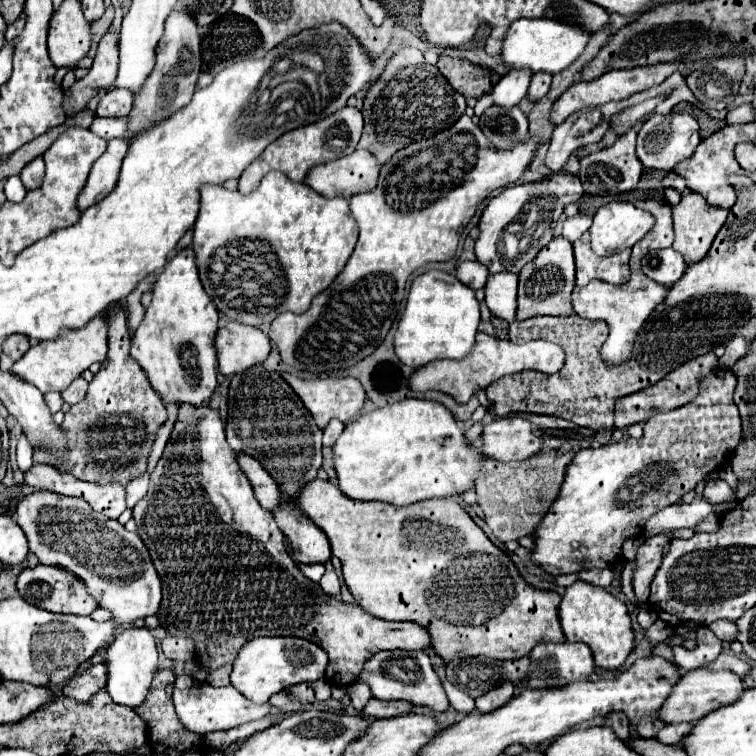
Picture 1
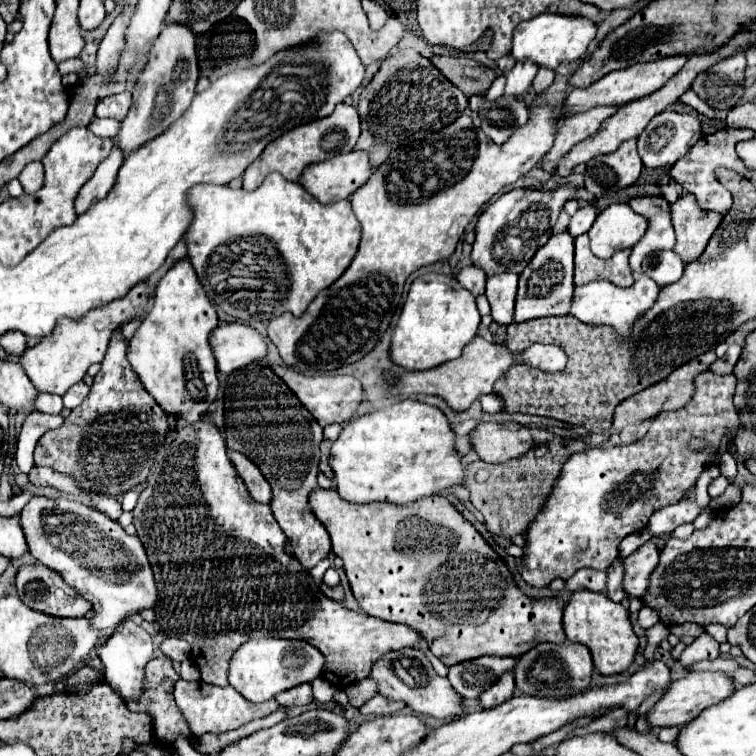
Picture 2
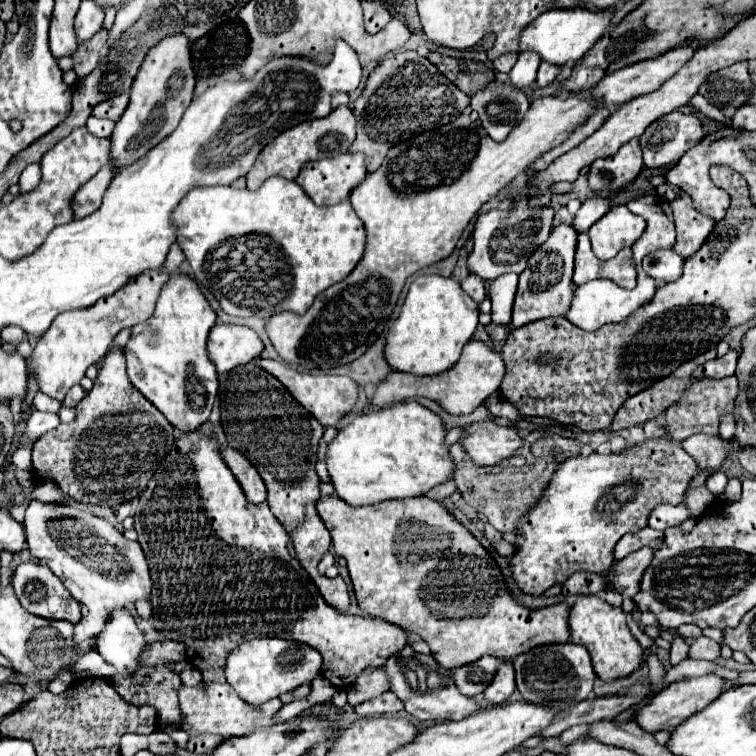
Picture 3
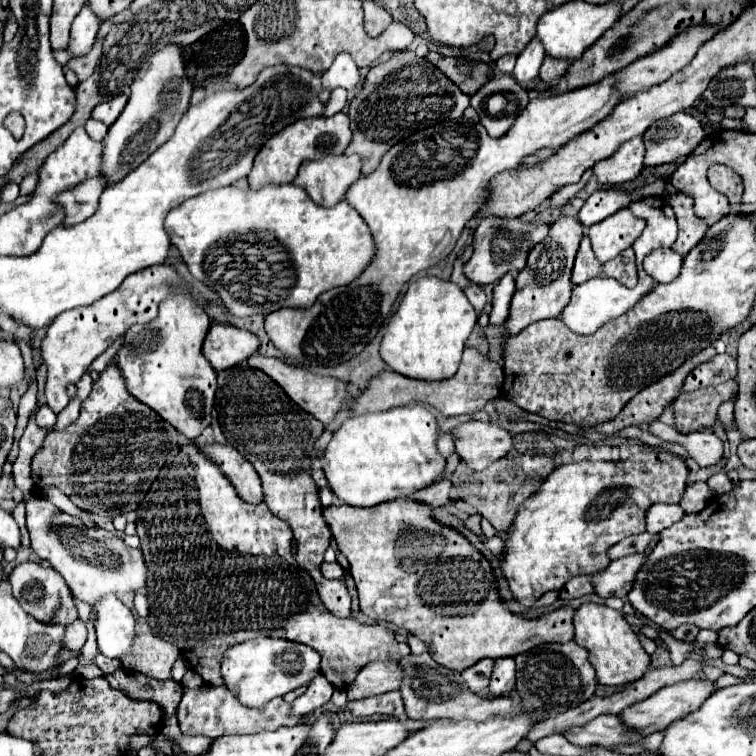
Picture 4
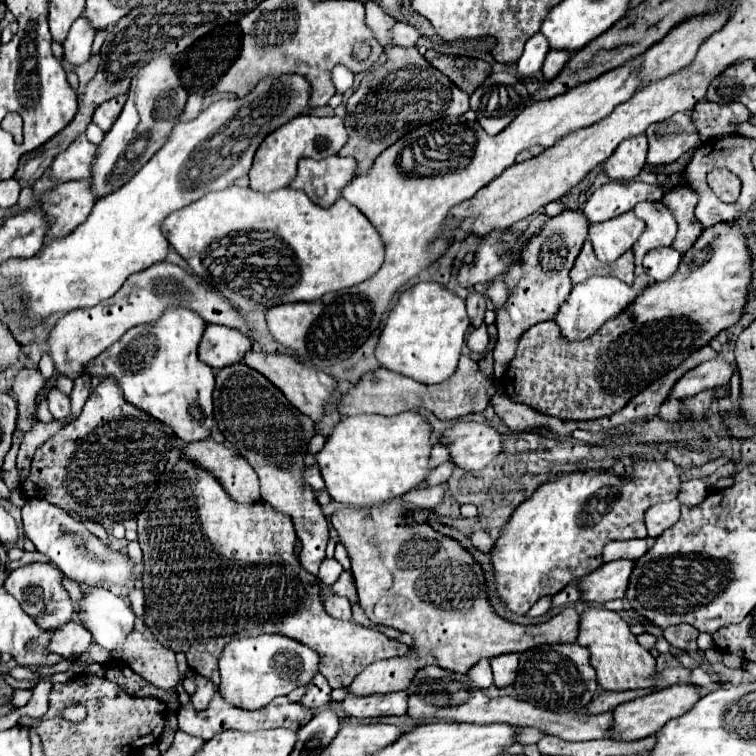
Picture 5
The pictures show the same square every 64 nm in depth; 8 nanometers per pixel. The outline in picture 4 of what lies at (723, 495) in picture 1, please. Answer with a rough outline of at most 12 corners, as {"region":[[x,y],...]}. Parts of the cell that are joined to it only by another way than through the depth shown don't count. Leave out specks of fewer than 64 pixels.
{"region":[[724,472],[710,476],[708,486],[716,496],[732,490]]}

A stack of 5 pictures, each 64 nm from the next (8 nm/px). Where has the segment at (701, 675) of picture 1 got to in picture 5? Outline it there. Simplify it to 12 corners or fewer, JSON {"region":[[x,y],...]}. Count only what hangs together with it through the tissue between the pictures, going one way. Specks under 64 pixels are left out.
{"region":[[676,684],[612,710],[610,738],[654,736],[698,700]]}

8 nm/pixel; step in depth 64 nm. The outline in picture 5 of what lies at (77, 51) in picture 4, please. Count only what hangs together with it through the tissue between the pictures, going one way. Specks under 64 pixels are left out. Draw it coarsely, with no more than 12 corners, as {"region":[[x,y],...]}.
{"region":[[80,16],[72,24],[64,44],[64,62],[84,64],[90,58],[92,32]]}

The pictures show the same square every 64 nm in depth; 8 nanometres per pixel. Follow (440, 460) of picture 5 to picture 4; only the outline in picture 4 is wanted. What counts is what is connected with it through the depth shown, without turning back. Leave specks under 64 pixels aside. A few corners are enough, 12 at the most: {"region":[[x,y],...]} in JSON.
{"region":[[452,434],[438,436],[438,452],[448,458],[454,452]]}

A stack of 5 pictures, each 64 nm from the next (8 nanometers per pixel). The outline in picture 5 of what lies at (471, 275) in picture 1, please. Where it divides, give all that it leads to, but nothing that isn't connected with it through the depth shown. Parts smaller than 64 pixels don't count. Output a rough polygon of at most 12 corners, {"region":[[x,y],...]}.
{"region":[[468,294],[466,310],[470,324],[480,328],[486,312],[484,296]]}

